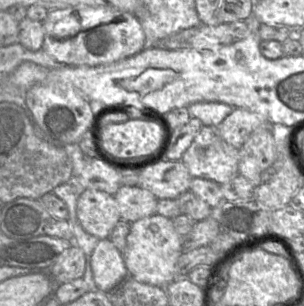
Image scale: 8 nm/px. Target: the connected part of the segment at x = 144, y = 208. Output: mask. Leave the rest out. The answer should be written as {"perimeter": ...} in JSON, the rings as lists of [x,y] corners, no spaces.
{"perimeter":[[[121,185],[114,198],[120,217],[128,223],[156,214],[158,199],[139,186]]]}

